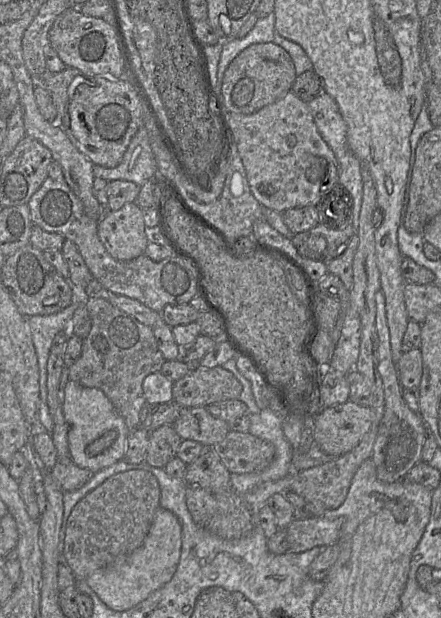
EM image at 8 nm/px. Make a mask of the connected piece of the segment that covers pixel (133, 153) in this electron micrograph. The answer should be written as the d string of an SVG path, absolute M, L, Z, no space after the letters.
M144 125L140 126L133 136L118 166L106 168L93 166L94 176L106 181L126 180L141 186L148 180L157 177L157 165Z

